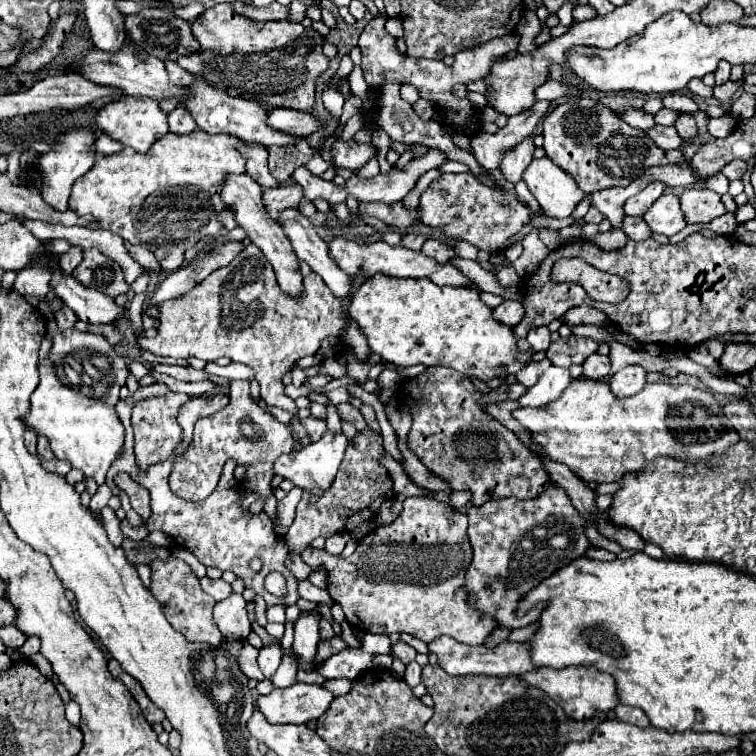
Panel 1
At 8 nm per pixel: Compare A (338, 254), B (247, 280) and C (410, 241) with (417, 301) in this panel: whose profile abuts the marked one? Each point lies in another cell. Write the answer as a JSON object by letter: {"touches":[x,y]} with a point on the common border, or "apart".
{"A":{"touches":[420,277]},"B":{"touches":[348,305]},"C":"apart"}

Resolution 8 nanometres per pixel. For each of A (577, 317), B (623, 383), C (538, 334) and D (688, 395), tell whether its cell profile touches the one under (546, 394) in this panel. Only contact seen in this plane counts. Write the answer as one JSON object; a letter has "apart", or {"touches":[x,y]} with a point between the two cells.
{"A":"apart","B":"apart","C":"apart","D":{"touches":[551,403]}}

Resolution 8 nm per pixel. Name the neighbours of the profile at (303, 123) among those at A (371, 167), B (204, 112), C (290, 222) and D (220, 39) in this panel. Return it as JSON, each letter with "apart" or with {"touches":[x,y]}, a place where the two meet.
{"A":"apart","B":{"touches":[276,128]},"C":"apart","D":{"touches":[291,108]}}

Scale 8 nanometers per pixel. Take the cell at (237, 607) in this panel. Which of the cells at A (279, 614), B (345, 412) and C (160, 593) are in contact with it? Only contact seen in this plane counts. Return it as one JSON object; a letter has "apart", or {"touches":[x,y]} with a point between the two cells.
{"A":"apart","B":"apart","C":{"touches":[215,623]}}

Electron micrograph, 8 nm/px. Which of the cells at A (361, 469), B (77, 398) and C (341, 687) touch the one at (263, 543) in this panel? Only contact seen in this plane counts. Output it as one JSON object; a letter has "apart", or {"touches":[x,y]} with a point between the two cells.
{"A":{"touches":[285,544]},"B":{"touches":[124,439]},"C":"apart"}

